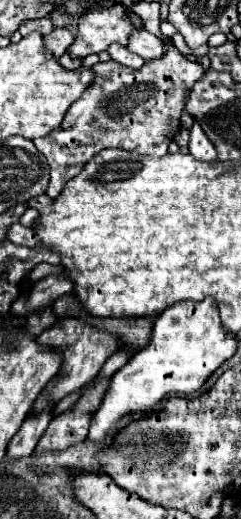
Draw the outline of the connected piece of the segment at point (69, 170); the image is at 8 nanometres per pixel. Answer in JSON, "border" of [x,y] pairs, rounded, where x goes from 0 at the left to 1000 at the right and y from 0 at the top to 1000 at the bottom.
{"border":[[[676,81],[676,89],[680,108],[606,119],[589,135],[539,135],[473,116],[407,119],[382,131],[398,143],[390,166],[290,204],[257,243],[191,266],[141,270],[207,316],[207,358],[191,366],[207,382],[241,382],[274,351],[415,289],[494,285],[614,301],[697,293],[697,277],[747,250],[739,231],[768,202],[772,173],[846,146],[846,131],[822,119],[772,116],[722,85]]]}

